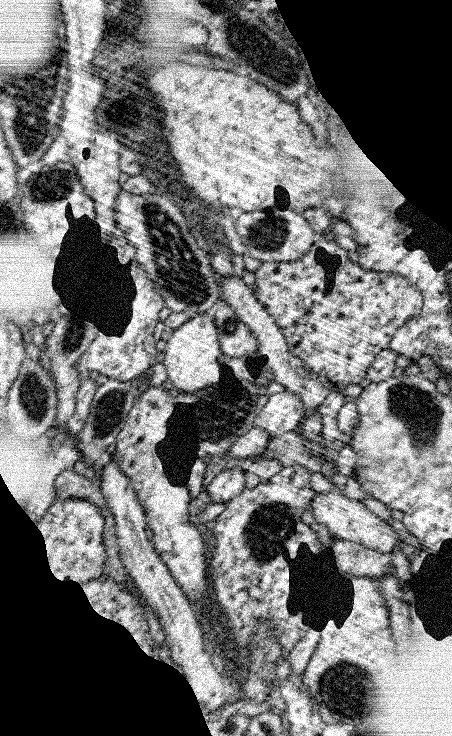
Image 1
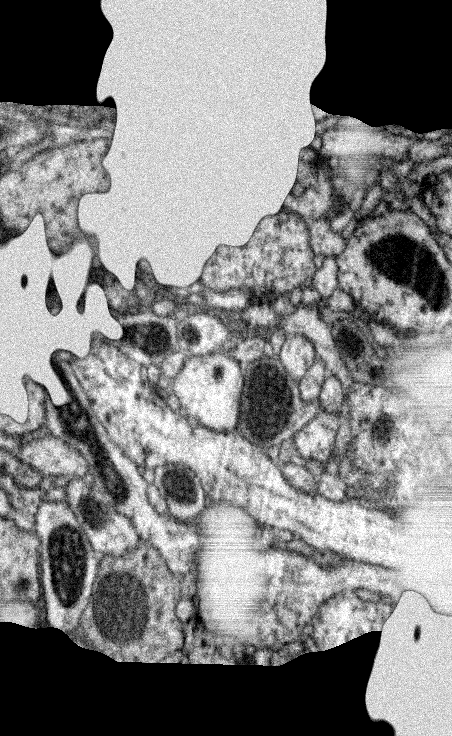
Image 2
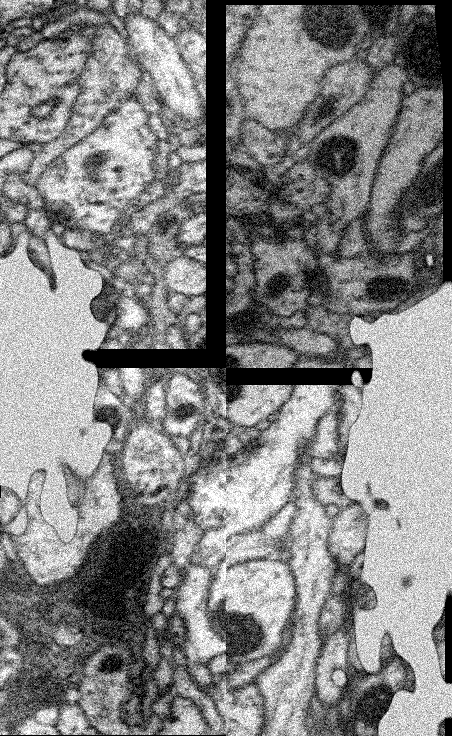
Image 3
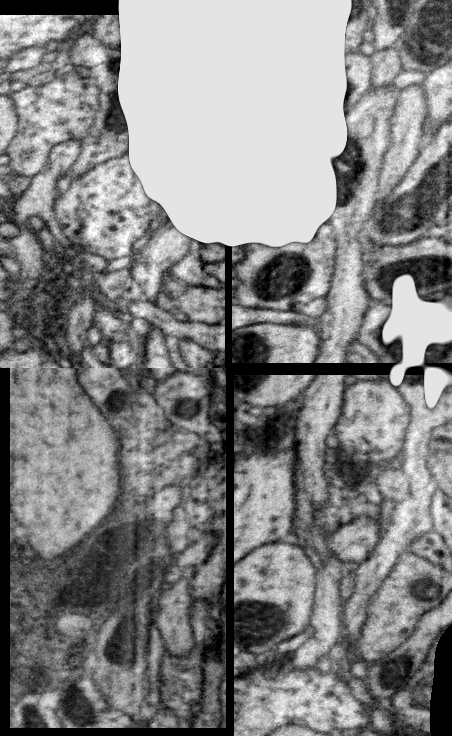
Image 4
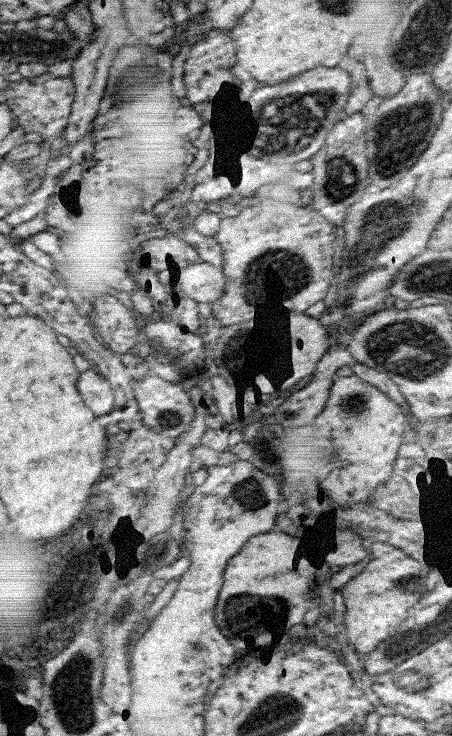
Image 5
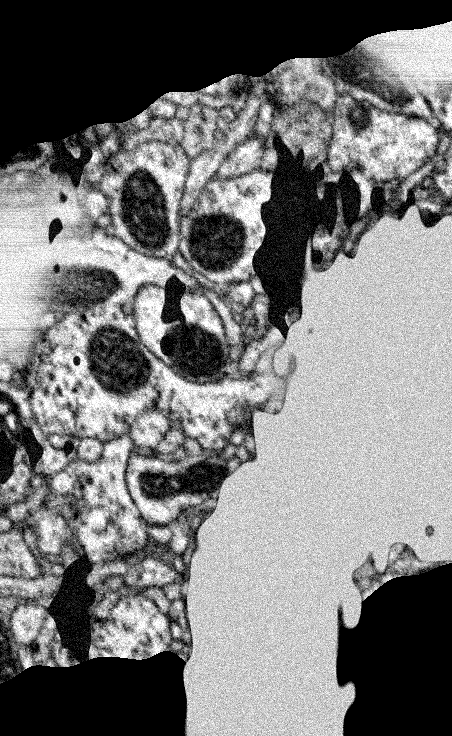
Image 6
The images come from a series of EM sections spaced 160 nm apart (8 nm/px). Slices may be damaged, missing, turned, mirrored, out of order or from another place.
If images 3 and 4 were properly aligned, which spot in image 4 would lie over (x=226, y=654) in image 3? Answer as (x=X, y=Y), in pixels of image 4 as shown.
(x=240, y=643)

